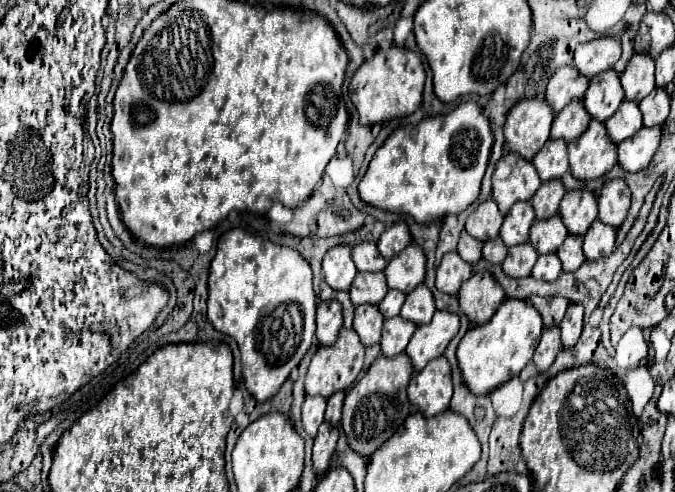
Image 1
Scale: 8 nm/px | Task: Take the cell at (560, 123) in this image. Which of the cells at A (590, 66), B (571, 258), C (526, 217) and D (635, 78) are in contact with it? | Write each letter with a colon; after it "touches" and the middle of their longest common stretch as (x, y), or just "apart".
A: apart
B: apart
C: apart
D: apart

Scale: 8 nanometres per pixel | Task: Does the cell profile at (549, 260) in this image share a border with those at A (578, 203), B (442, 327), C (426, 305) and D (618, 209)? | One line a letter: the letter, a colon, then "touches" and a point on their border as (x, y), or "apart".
A: apart
B: apart
C: apart
D: apart

